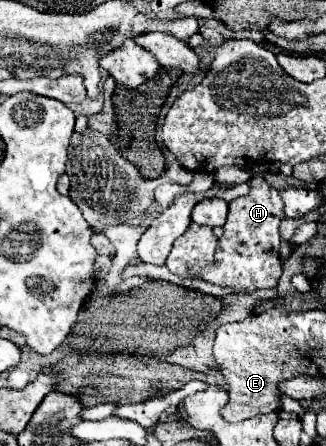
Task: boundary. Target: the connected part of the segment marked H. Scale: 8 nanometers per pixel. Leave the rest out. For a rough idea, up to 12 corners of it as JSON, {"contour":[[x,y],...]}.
{"contour":[[280,194],[230,202],[206,282],[252,294],[282,274]]}

